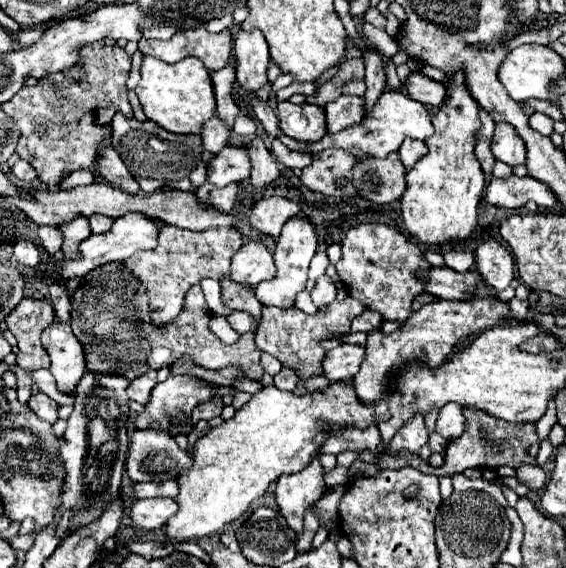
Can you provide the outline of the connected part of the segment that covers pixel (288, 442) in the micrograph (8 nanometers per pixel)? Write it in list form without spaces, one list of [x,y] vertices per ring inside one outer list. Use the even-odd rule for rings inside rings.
[[[337,381],[323,391],[295,395],[277,387],[265,387],[241,407],[229,421],[203,435],[193,449],[191,467],[179,473],[179,511],[163,525],[169,541],[191,541],[207,537],[241,517],[249,503],[267,491],[271,481],[281,475],[297,473],[317,455],[325,433],[323,425],[357,425],[369,427],[387,419],[387,403],[371,407],[359,403],[351,383]]]

